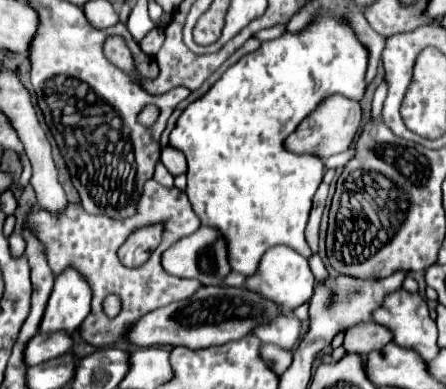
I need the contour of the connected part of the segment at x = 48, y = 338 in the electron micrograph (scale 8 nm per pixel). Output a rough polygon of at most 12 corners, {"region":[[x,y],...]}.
{"region":[[37,333],[25,347],[25,363],[39,365],[73,347],[67,333]]}

